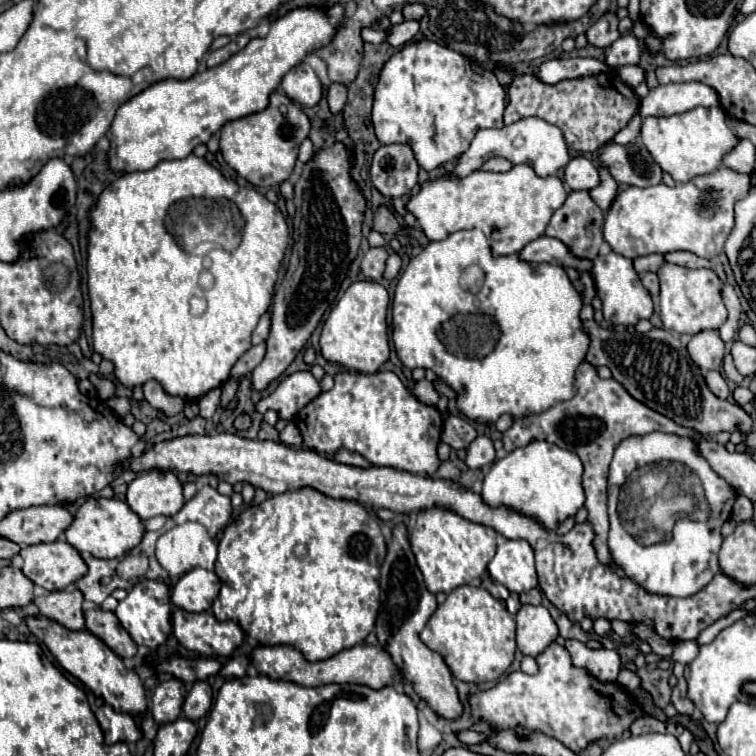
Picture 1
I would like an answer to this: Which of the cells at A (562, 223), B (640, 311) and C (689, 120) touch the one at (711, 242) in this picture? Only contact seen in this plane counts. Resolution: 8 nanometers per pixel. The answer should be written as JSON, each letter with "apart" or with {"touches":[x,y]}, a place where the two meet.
{"A":{"touches":[601,230]},"B":{"touches":[620,253]},"C":{"touches":[699,175]}}

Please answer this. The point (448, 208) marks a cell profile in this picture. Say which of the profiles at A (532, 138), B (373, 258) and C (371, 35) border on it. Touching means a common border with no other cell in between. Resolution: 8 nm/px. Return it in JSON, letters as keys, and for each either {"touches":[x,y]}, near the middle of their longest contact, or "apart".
{"A":{"touches":[534,170]},"B":"apart","C":"apart"}

